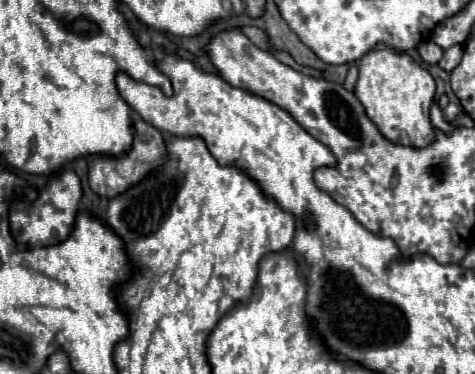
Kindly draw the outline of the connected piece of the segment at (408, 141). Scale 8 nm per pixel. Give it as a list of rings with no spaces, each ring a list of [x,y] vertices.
[[[378,45],[372,53],[364,55],[358,63],[360,77],[354,95],[366,109],[366,115],[376,123],[378,131],[392,143],[404,147],[428,147],[436,137],[430,123],[430,107],[434,103],[436,83],[432,75],[420,67],[412,57]]]

